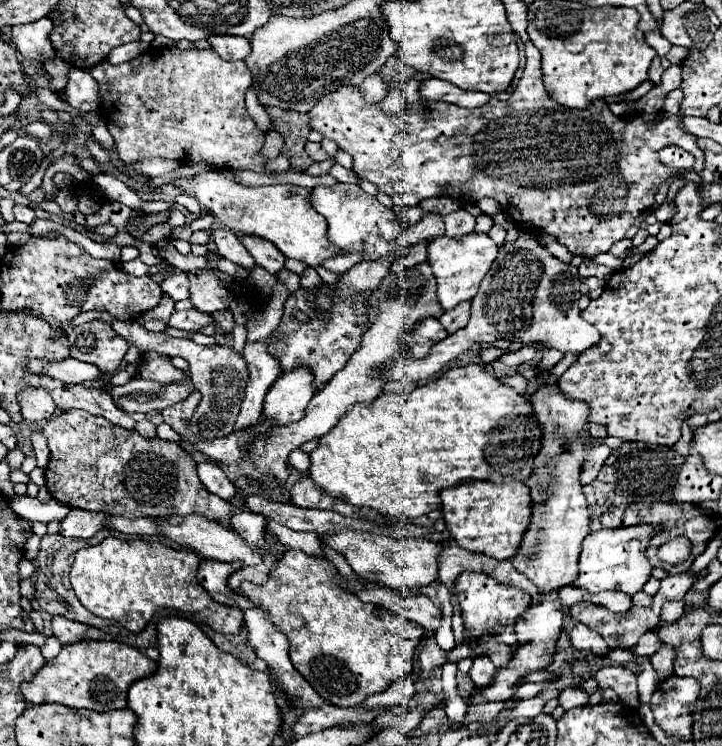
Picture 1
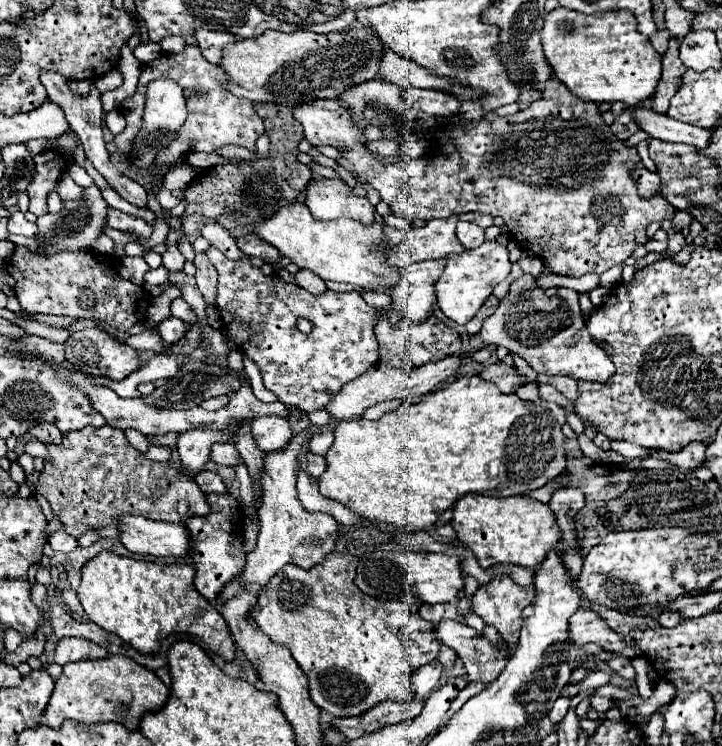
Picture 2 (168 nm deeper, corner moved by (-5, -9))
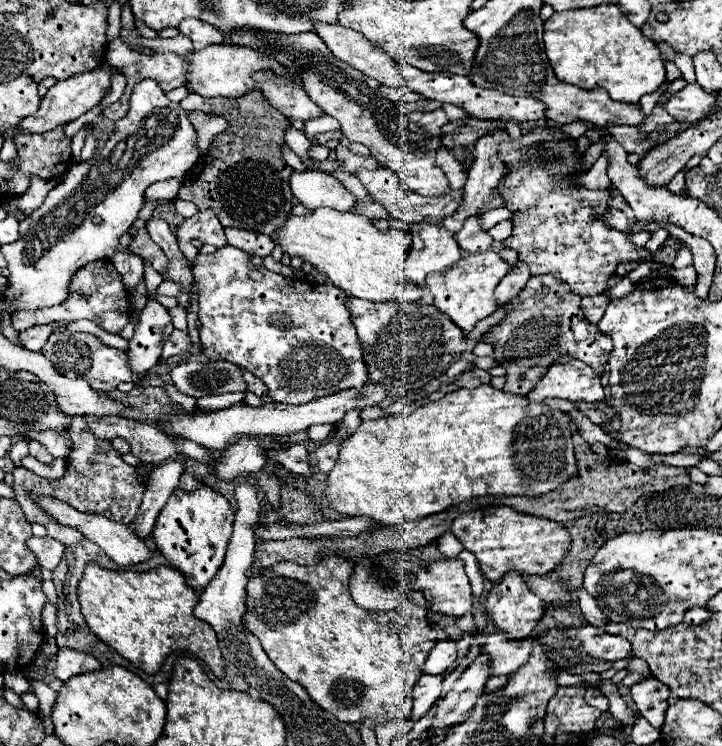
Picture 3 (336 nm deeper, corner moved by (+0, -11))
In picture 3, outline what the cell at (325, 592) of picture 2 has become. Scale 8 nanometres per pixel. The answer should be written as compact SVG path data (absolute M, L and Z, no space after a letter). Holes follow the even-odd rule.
M326 556L314 566L300 566L294 562L278 562L246 584L246 614L244 626L262 644L268 658L290 680L298 682L310 698L334 714L340 722L360 724L370 718L382 720L410 720L412 690L422 676L424 662L436 644L436 632L428 620L428 604L424 594L406 596L404 602L388 612L370 612L354 604L350 594L350 576L354 562L342 556Z

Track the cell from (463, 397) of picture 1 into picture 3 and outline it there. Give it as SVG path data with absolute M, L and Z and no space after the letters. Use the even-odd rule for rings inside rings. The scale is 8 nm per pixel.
M482 384L472 390L456 390L442 400L420 406L410 416L382 416L362 422L340 448L336 466L328 474L326 496L334 510L346 516L368 516L384 526L404 524L430 514L444 512L476 496L542 496L578 476L572 432L562 410L530 416L526 396L506 394Z

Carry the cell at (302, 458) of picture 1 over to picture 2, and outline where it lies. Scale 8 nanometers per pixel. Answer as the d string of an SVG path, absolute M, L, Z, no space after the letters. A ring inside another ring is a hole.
M307 452L307 474L311 474L313 478L319 478L323 472L325 472L325 468L327 468L327 464L325 464L325 458L323 456L317 456L317 454L311 454L311 452Z

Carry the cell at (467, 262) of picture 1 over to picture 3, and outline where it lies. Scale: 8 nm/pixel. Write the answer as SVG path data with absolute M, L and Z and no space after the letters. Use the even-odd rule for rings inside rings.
M488 250L480 254L468 254L466 258L462 258L460 262L452 264L442 272L432 272L430 276L426 276L426 286L434 296L434 306L444 314L448 314L454 320L454 324L458 324L462 332L468 334L476 326L476 322L488 318L498 310L494 290L510 270L512 264L502 260L498 252Z

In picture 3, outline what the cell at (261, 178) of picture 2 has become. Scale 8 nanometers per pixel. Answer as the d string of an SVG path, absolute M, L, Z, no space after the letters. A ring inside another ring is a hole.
M260 90L240 98L204 98L190 92L180 106L186 110L216 112L226 118L228 128L212 140L208 152L184 176L178 198L194 202L200 210L212 210L224 228L232 226L270 236L286 222L292 210L288 182L292 168L284 164L280 152L288 126L286 116L272 108Z

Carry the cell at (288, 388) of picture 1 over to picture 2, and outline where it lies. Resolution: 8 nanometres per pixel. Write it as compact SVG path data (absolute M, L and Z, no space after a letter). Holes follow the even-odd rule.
M263 416L251 422L251 430L261 452L275 452L291 440L293 422L283 416Z

